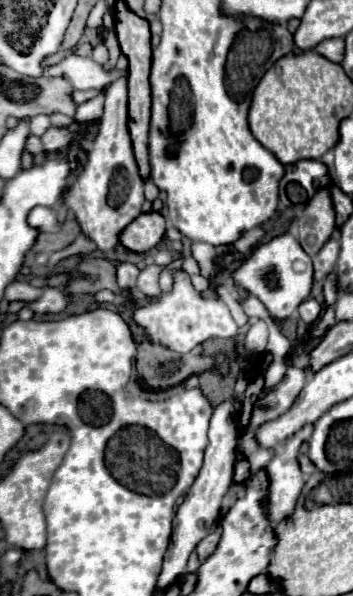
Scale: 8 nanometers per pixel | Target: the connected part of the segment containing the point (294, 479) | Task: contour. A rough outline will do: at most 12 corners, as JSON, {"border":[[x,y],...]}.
{"border":[[313,425],[288,438],[266,464],[268,516],[292,516],[304,488],[298,450]]}

